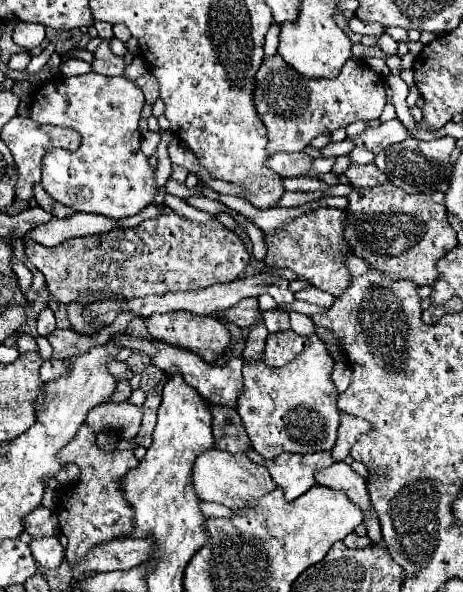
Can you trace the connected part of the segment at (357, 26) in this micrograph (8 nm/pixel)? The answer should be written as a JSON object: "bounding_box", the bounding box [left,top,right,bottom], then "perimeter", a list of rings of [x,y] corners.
{"bounding_box":[350,16,384,36],"perimeter":[[[356,16],[350,20],[350,30],[352,32],[356,32],[356,34],[370,34],[370,36],[380,36],[380,34],[384,34],[384,26],[380,26],[380,24],[376,24],[376,22],[362,22],[362,20],[358,20]]]}

